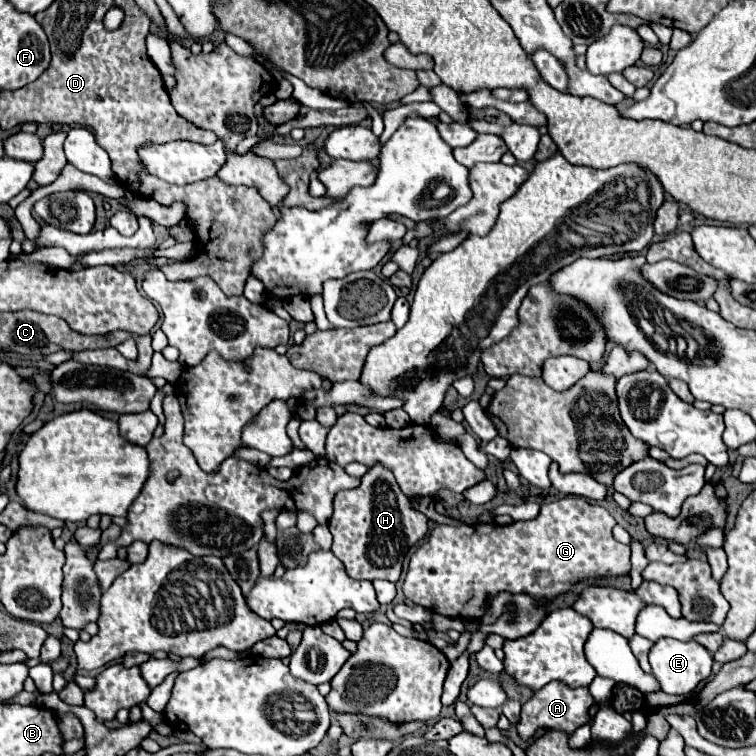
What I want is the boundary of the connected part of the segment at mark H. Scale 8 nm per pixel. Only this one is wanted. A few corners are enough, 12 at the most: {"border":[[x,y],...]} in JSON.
{"border":[[393,472],[337,492],[331,550],[357,580],[397,582],[427,534]]}

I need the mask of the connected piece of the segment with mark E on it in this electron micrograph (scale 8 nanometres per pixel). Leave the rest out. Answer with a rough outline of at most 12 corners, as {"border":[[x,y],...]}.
{"border":[[661,638],[649,652],[667,694],[689,694],[713,656],[695,640]]}

